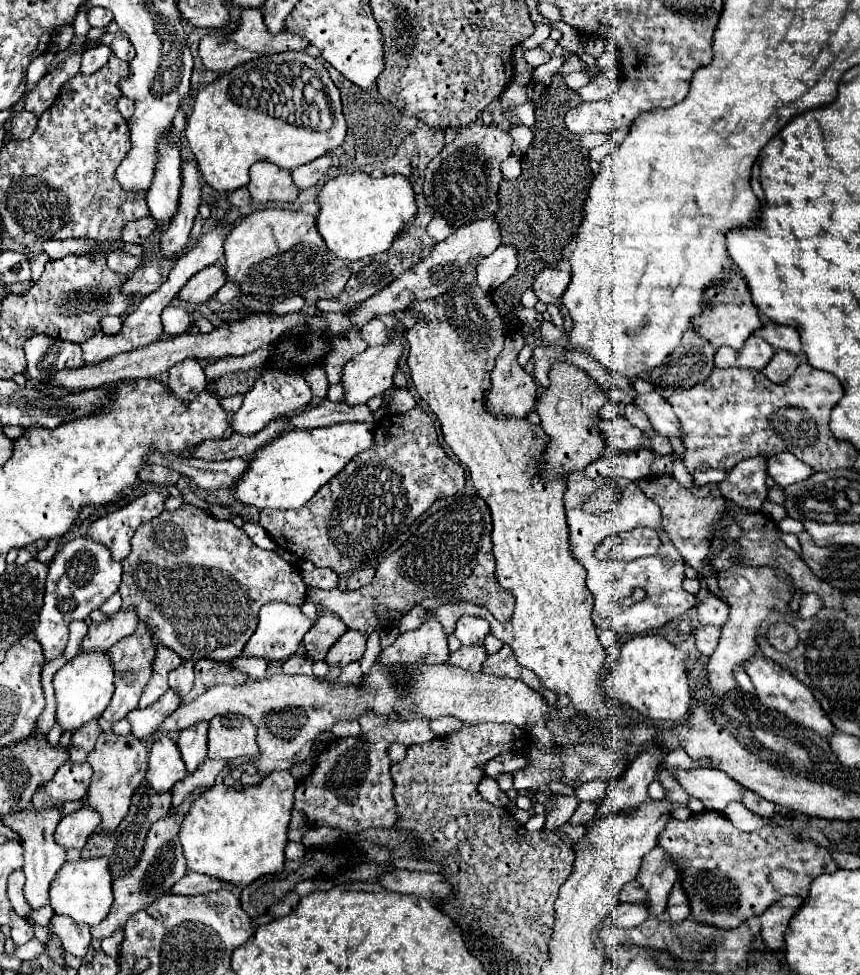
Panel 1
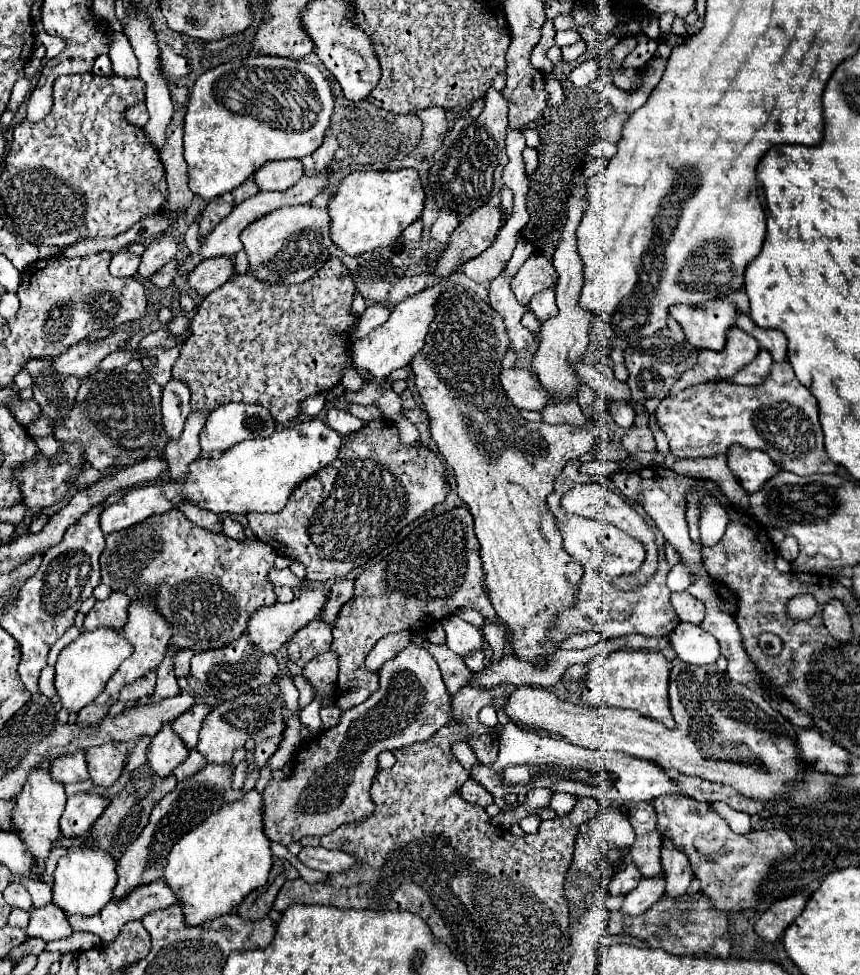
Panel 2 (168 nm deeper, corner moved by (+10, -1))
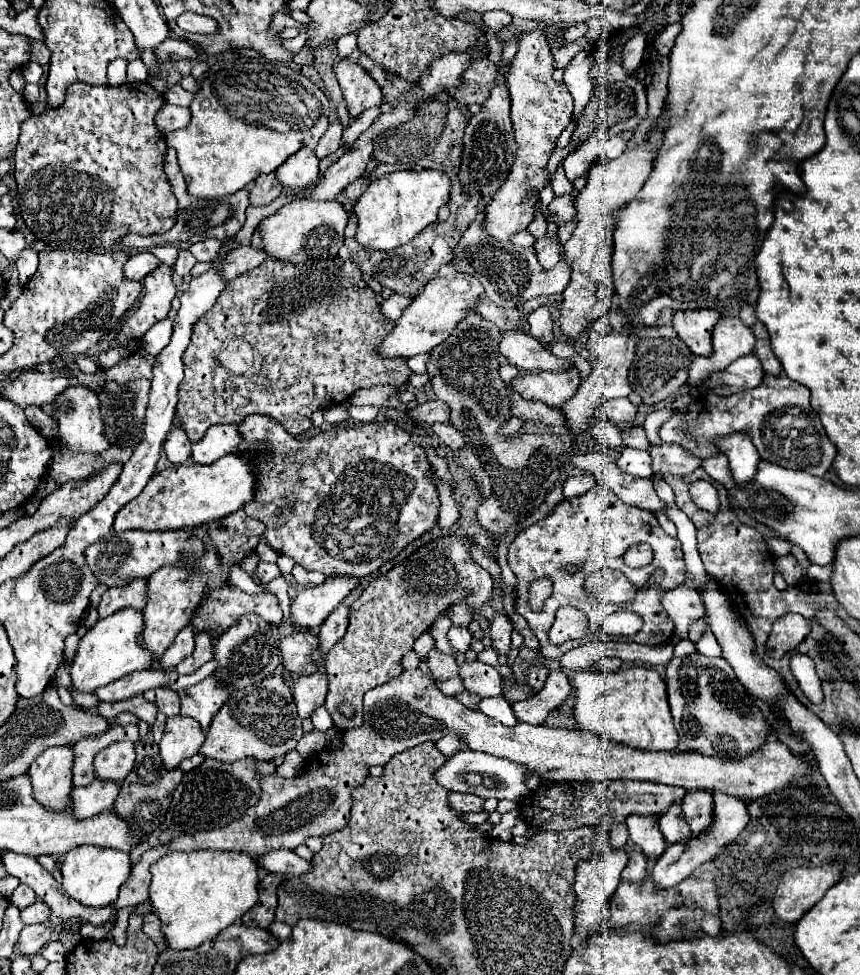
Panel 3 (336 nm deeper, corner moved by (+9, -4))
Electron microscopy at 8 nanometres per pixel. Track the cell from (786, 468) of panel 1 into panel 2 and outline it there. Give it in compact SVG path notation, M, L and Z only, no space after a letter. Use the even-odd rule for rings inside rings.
M730 446L726 458L738 482L742 482L742 488L750 494L760 490L768 478L780 472L780 466L770 462L770 456L762 450L746 450L742 446Z

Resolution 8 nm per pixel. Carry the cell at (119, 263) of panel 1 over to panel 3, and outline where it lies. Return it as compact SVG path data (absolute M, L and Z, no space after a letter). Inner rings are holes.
M141 251L141 253L133 253L127 259L127 263L123 265L123 273L131 281L143 281L143 277L155 271L157 265L161 265L161 261L155 255L151 255L149 251Z

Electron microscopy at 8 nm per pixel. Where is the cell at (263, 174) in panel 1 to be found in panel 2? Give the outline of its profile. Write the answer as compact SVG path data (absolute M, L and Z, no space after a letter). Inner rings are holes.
M278 160L266 162L256 174L254 180L260 190L278 190L284 192L292 188L302 176L302 162L300 160Z

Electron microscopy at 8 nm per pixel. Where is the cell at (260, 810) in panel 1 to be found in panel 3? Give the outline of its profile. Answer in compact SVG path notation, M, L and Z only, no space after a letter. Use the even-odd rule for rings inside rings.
M193 849L189 853L171 851L151 865L151 887L149 901L153 911L163 923L163 933L173 949L193 949L203 941L211 941L219 931L235 923L243 913L247 913L259 899L259 859L241 851L215 851L215 849Z

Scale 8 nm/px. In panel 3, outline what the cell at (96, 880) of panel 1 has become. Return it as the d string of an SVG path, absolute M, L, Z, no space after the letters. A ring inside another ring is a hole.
M83 845L71 849L71 853L65 853L65 859L61 863L61 875L63 875L61 889L67 897L79 901L85 907L107 907L117 899L119 887L121 883L125 883L129 873L131 873L131 863L127 851Z

